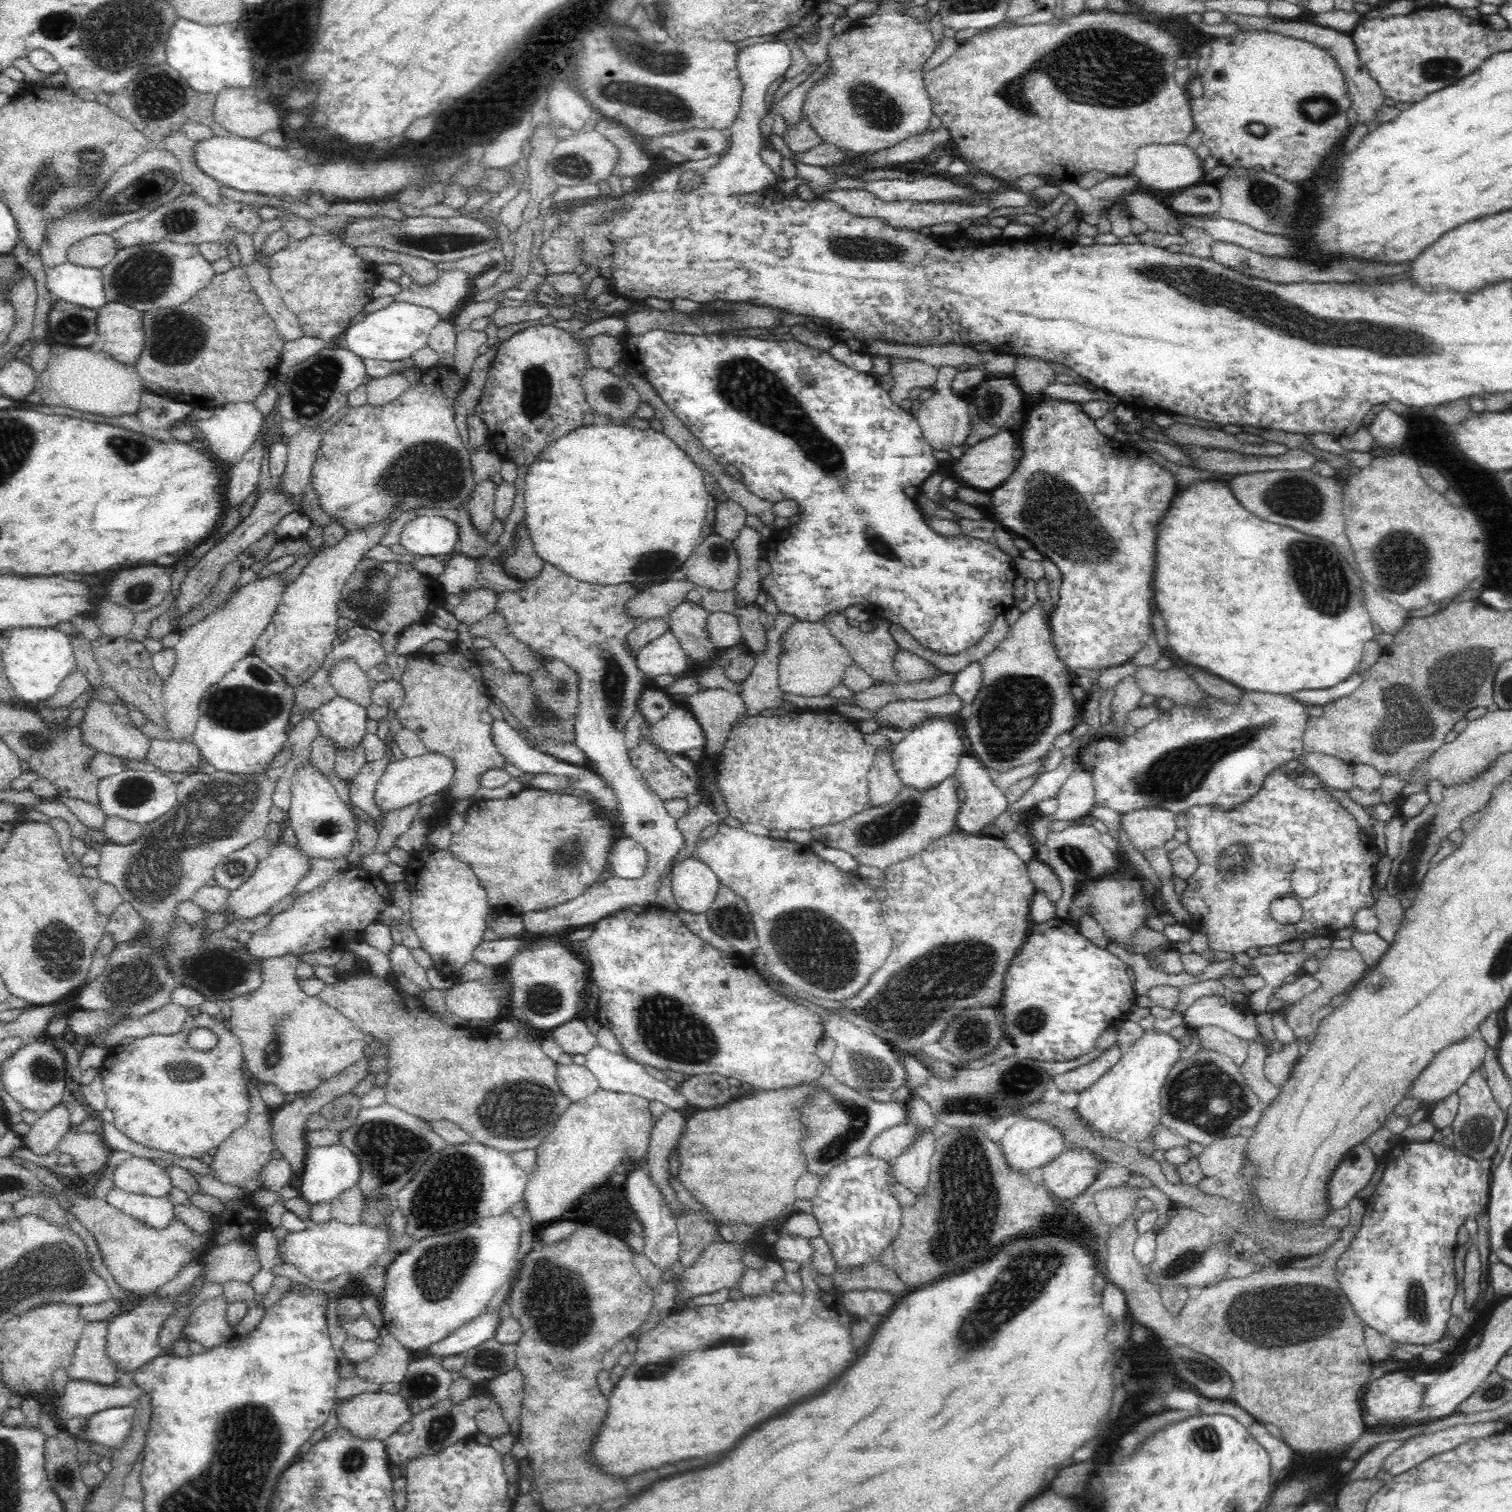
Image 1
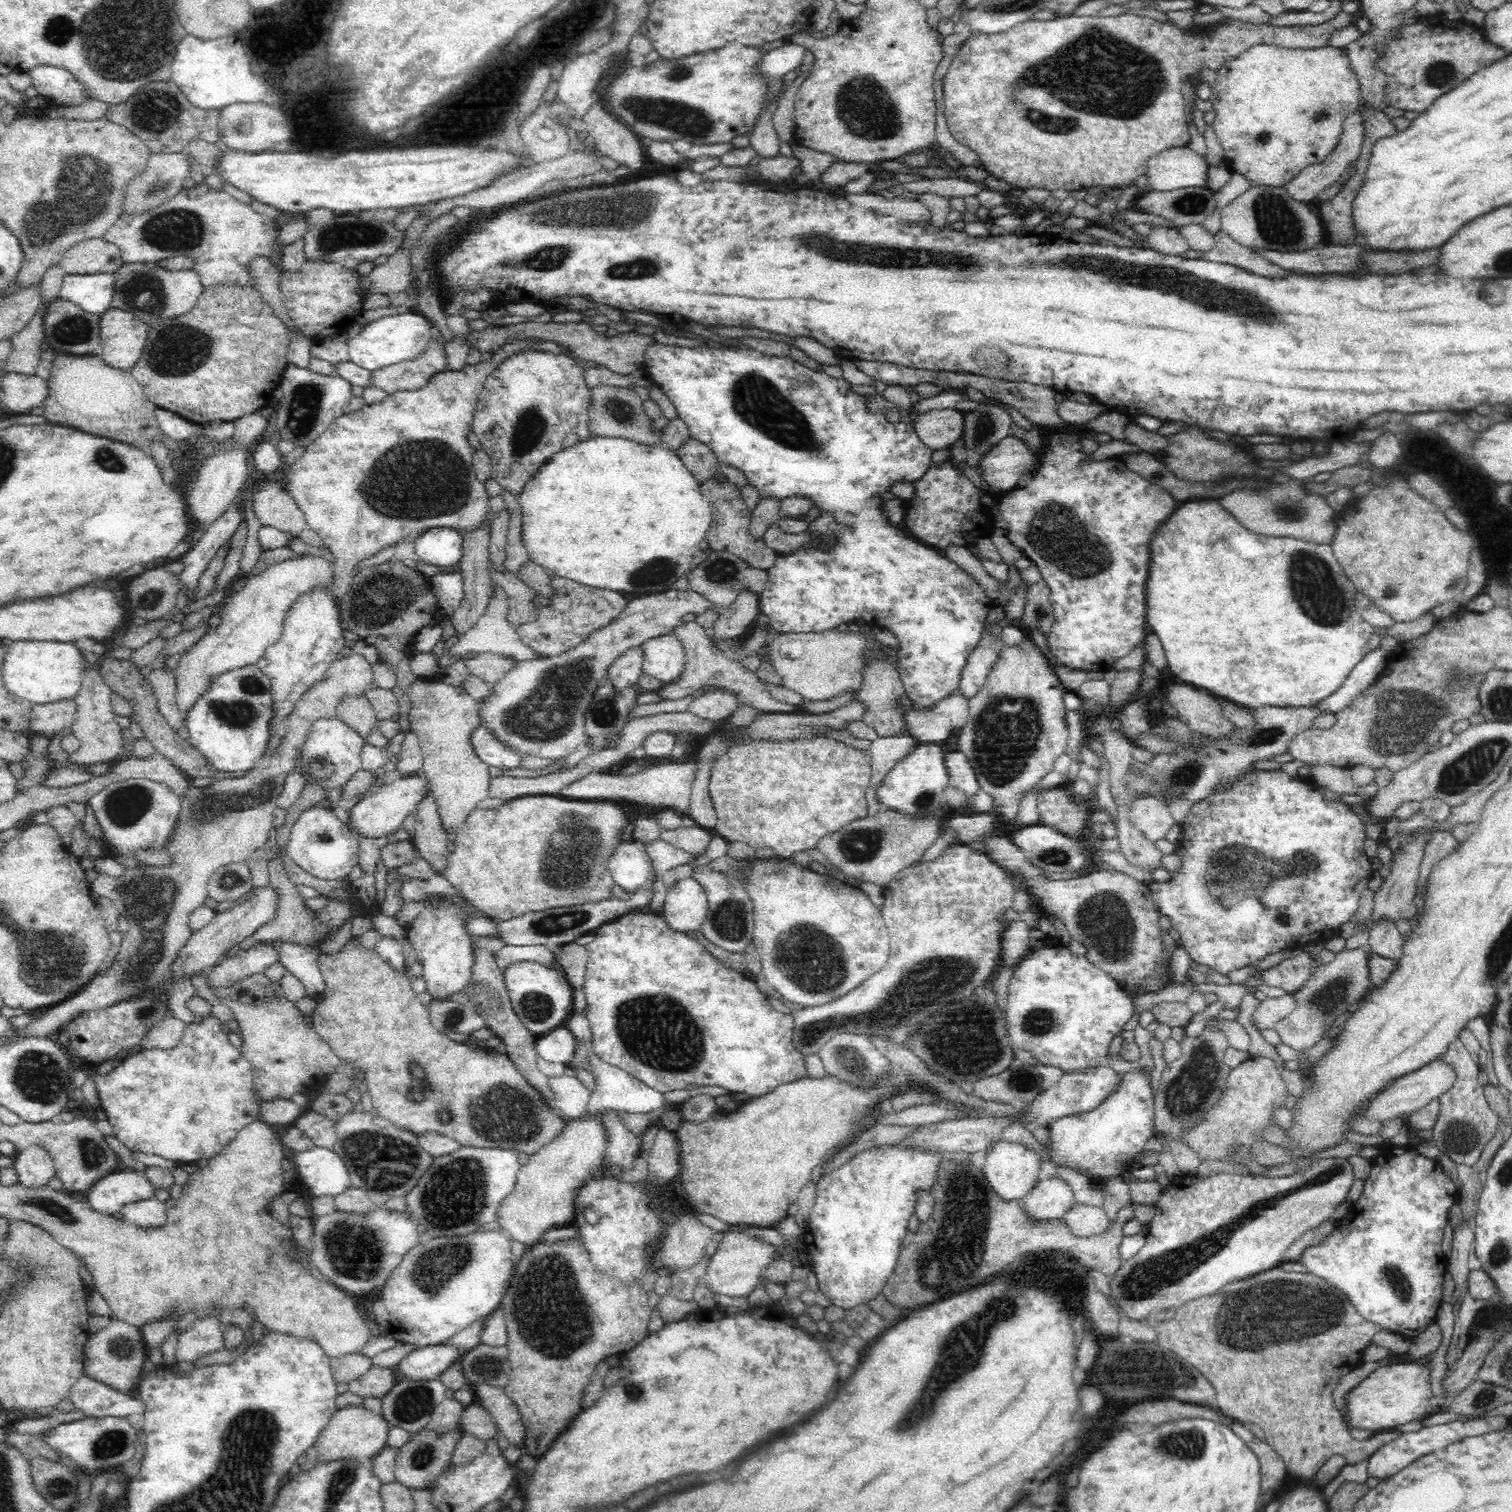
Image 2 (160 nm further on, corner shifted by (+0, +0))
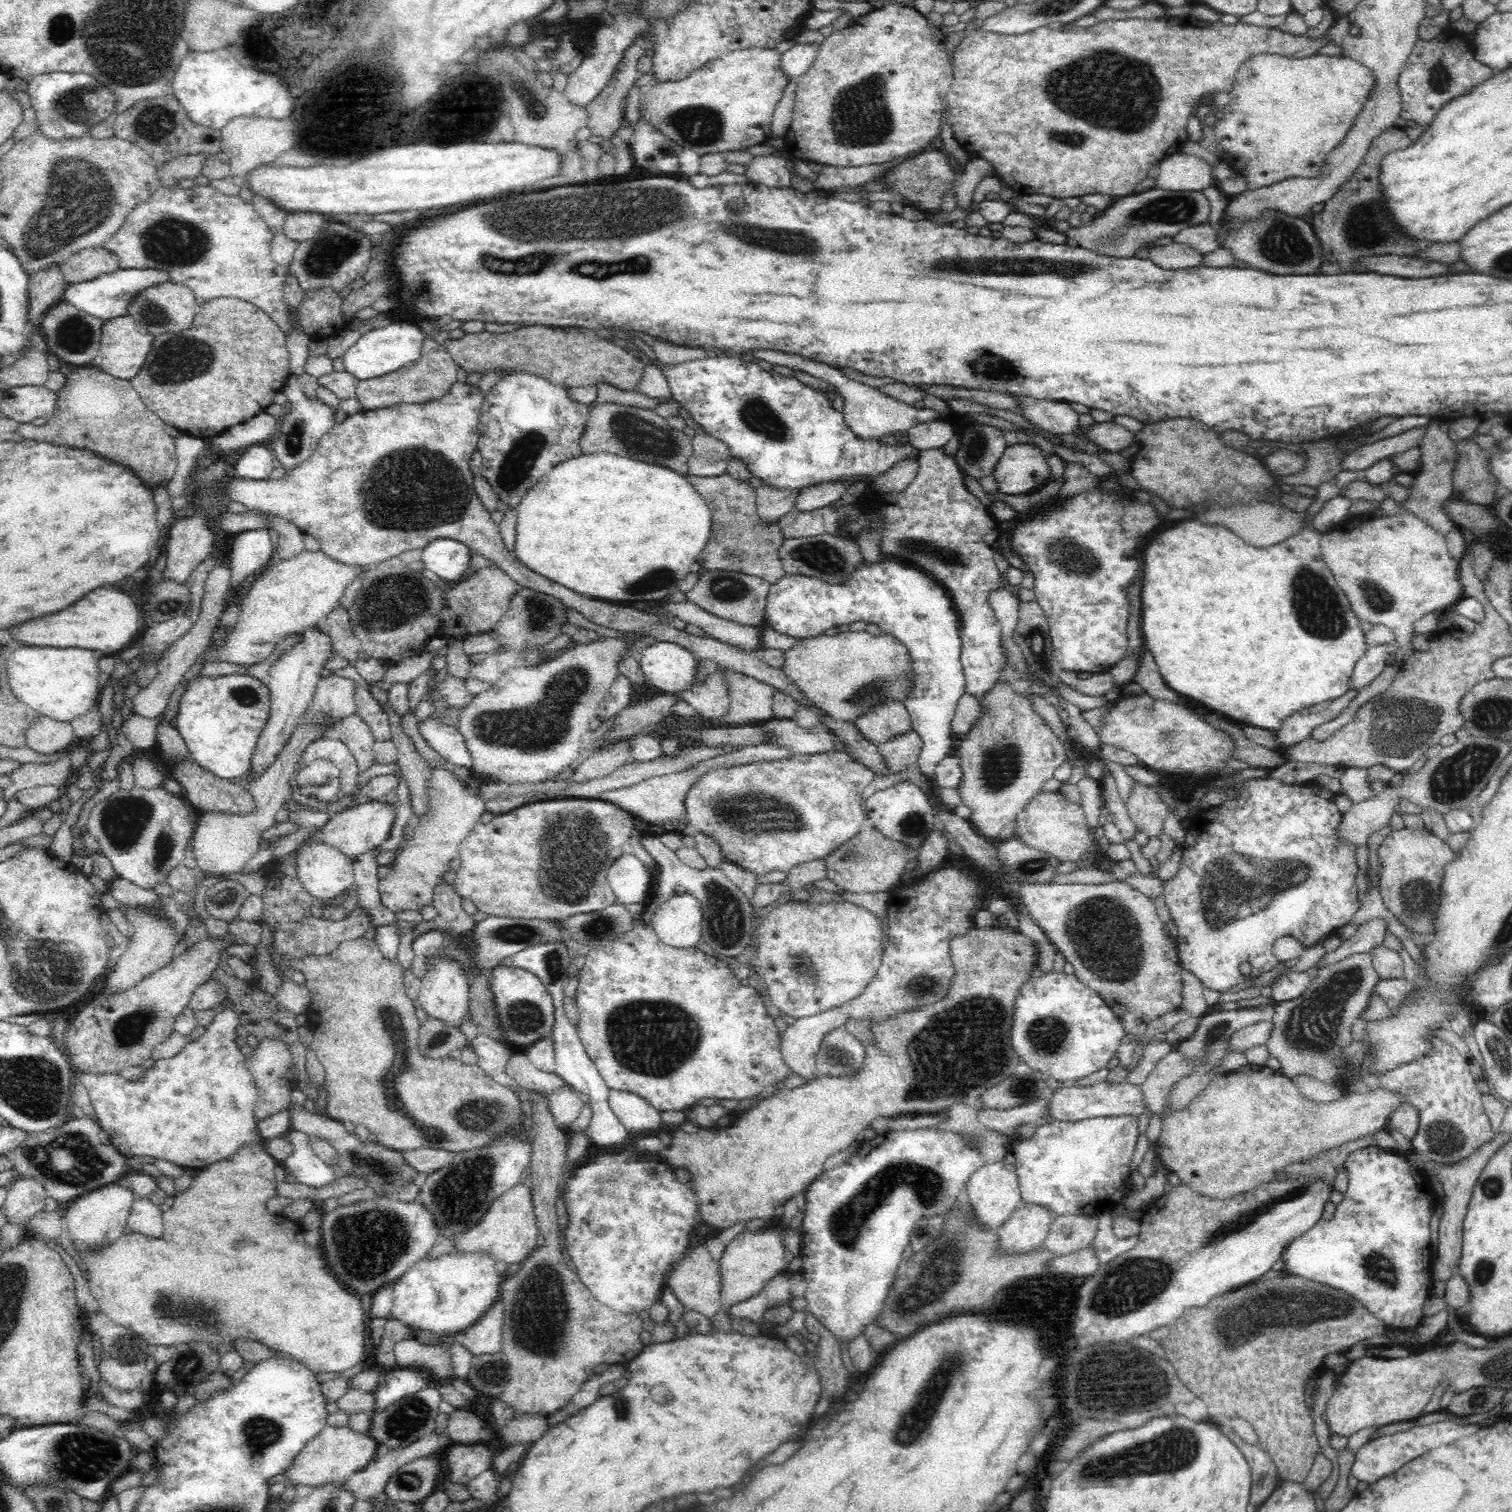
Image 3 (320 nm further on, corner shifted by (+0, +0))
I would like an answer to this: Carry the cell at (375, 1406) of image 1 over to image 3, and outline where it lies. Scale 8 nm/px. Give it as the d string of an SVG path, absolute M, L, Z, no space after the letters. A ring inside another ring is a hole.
M326 1425L296 1456L290 1468L285 1471L286 1484L290 1491L302 1490L326 1481L348 1479L355 1472L362 1470L375 1457L378 1441L370 1431L356 1432L349 1425Z

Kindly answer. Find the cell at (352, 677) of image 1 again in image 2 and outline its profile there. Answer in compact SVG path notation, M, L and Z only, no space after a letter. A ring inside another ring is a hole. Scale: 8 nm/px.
M367 692L362 694L346 694L340 698L340 704L336 707L336 715L344 719L348 725L360 731L362 738L368 736L370 729L376 726L374 707L368 699Z

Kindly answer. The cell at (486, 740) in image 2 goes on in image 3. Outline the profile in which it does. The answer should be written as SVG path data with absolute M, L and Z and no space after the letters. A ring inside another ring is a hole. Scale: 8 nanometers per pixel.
M428 718L418 723L418 729L425 742L436 752L442 753L452 764L469 770L475 766L468 741L457 726L446 726Z

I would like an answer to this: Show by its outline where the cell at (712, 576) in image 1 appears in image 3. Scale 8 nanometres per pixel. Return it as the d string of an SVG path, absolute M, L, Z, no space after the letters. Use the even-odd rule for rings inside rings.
M702 569L694 588L685 594L685 598L715 616L759 629L765 624L765 598L768 591L768 581L758 576L730 569Z

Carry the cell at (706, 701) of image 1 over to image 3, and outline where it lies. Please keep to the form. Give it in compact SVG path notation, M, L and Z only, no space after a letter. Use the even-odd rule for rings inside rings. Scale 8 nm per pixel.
M723 670L714 672L711 678L702 685L695 685L683 692L683 701L697 712L700 721L720 718L728 712L730 698L724 683Z

